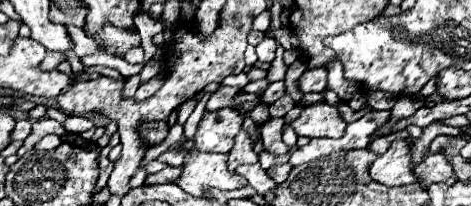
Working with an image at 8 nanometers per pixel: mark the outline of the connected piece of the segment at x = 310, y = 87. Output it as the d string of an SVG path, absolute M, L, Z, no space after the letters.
M323 67L317 69L307 69L299 77L299 89L301 93L311 93L311 91L323 91L327 87L327 71Z

